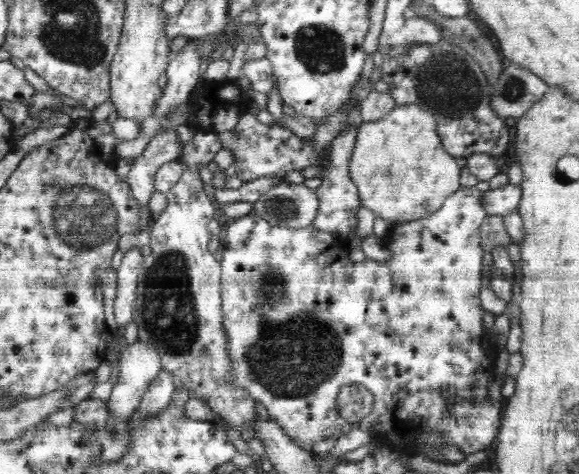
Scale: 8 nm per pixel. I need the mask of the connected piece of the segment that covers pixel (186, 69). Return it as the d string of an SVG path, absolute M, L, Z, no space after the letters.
M190 38L184 48L170 57L165 68L167 85L162 91L160 102L154 110L154 117L161 119L164 115L175 111L175 108L188 101L200 79L200 47L201 40Z

